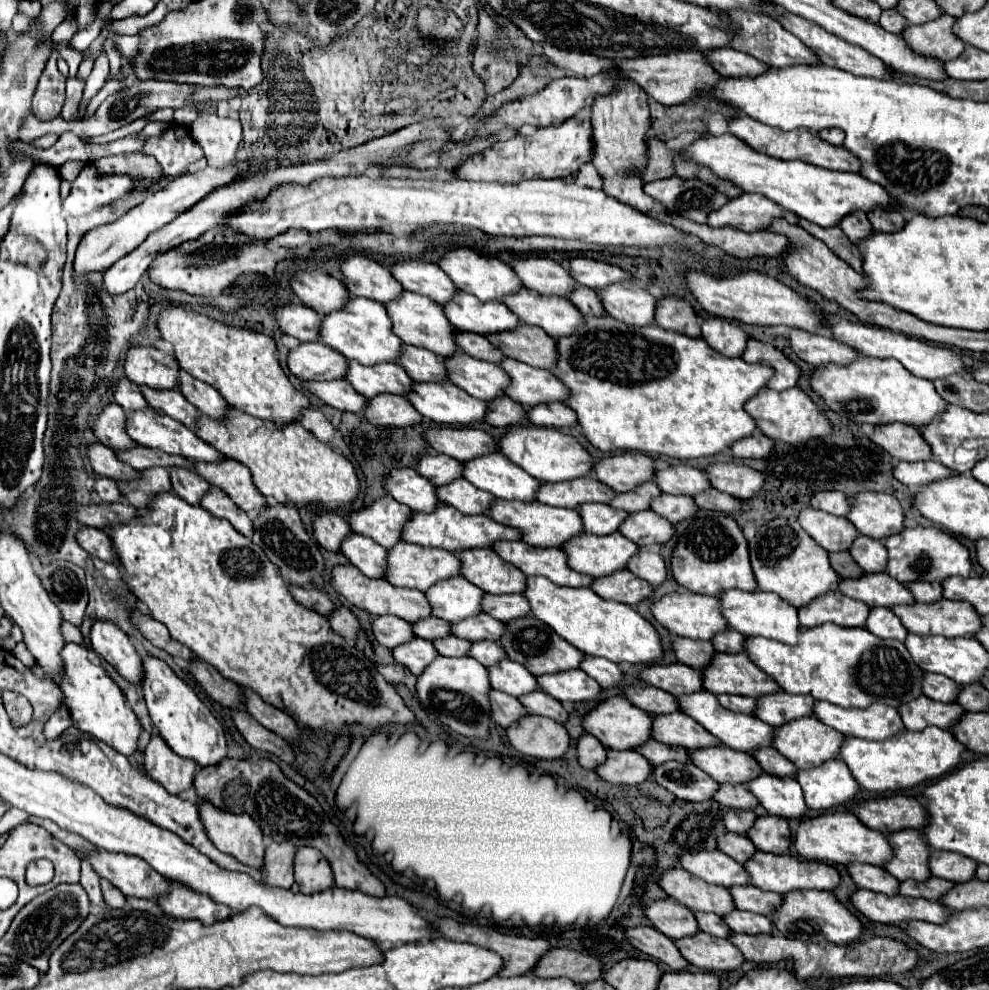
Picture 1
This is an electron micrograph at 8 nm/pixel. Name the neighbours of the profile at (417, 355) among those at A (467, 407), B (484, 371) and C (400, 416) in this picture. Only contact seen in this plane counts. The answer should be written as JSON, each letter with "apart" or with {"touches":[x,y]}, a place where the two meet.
{"A":{"touches":[431,381]},"B":{"touches":[445,369]},"C":"apart"}

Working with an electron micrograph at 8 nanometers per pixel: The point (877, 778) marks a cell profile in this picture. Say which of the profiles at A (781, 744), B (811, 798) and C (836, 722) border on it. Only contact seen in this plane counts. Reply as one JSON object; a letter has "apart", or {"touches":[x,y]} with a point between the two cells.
{"A":{"touches":[840,745]},"B":{"touches":[850,772]},"C":{"touches":[874,740]}}

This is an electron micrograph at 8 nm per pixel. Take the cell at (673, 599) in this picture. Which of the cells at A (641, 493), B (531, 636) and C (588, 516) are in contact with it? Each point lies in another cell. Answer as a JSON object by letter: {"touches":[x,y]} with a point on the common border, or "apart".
{"A":"apart","B":"apart","C":"apart"}

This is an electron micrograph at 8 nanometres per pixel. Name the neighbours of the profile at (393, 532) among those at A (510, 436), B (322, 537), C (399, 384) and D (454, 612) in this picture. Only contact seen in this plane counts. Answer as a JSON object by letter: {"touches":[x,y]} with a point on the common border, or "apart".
{"A":"apart","B":{"touches":[347,522]},"C":"apart","D":"apart"}

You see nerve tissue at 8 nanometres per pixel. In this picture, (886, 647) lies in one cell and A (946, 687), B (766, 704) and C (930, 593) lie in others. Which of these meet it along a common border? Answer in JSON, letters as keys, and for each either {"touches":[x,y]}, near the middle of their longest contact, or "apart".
{"A":{"touches":[920,683]},"B":{"touches":[797,693]},"C":"apart"}

